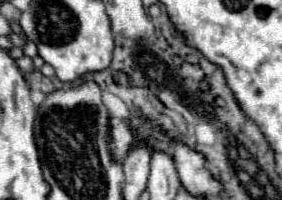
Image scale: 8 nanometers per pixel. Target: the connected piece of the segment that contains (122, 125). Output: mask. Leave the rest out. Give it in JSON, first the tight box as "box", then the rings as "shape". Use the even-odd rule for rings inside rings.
{"box":[110,118,134,158],"shape":[[[112,118],[110,120],[112,124],[112,144],[110,144],[110,150],[114,154],[114,158],[122,158],[128,148],[134,144],[134,136],[132,136],[132,122],[130,120],[116,120]]]}

